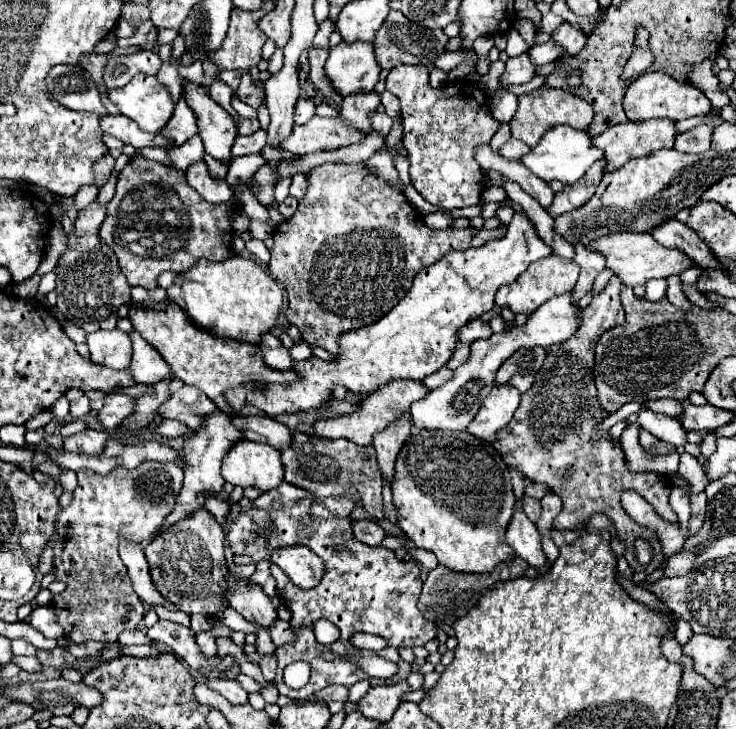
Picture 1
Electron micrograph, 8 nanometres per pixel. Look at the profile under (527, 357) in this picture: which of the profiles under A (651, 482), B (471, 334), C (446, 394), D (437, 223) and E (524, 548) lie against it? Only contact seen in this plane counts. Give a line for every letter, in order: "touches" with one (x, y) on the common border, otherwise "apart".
A: touches (535, 375)
B: apart
C: touches (511, 355)
D: apart
E: apart

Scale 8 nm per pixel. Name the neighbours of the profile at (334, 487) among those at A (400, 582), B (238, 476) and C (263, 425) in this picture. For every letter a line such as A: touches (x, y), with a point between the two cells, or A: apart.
A: touches (318, 496)
B: touches (282, 465)
C: touches (292, 442)

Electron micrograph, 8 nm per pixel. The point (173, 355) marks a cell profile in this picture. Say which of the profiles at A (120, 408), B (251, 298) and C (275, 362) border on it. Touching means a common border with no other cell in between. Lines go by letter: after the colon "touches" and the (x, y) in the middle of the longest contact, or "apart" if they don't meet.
A: apart
B: touches (208, 329)
C: touches (268, 365)

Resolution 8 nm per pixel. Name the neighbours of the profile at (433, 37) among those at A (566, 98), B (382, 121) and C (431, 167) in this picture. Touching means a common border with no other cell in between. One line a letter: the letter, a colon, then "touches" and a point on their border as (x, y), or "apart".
A: apart
B: apart
C: touches (411, 64)

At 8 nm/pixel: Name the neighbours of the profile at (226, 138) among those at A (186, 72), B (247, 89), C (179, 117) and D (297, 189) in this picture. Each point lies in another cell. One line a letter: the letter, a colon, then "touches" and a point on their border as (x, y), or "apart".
A: touches (197, 83)
B: apart
C: touches (191, 112)
D: apart

